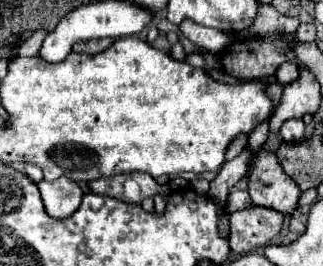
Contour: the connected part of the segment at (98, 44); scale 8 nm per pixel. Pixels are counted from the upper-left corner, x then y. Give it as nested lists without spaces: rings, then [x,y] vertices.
[[[92,38],[92,40],[82,40],[82,42],[76,42],[72,46],[74,52],[84,52],[84,54],[98,54],[98,52],[104,52],[108,46],[112,46],[114,38]]]

